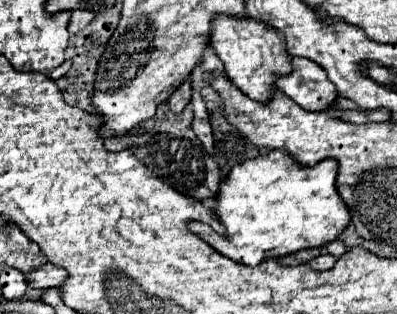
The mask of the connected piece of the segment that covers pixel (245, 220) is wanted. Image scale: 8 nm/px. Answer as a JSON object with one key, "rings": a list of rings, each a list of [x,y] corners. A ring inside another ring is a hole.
{"rings":[[[272,150],[266,156],[234,166],[220,184],[214,210],[226,226],[226,238],[202,222],[190,222],[190,230],[220,254],[248,266],[304,248],[322,248],[352,224],[350,210],[336,190],[336,176],[338,162],[334,162],[334,158],[306,166],[282,150]]]}

